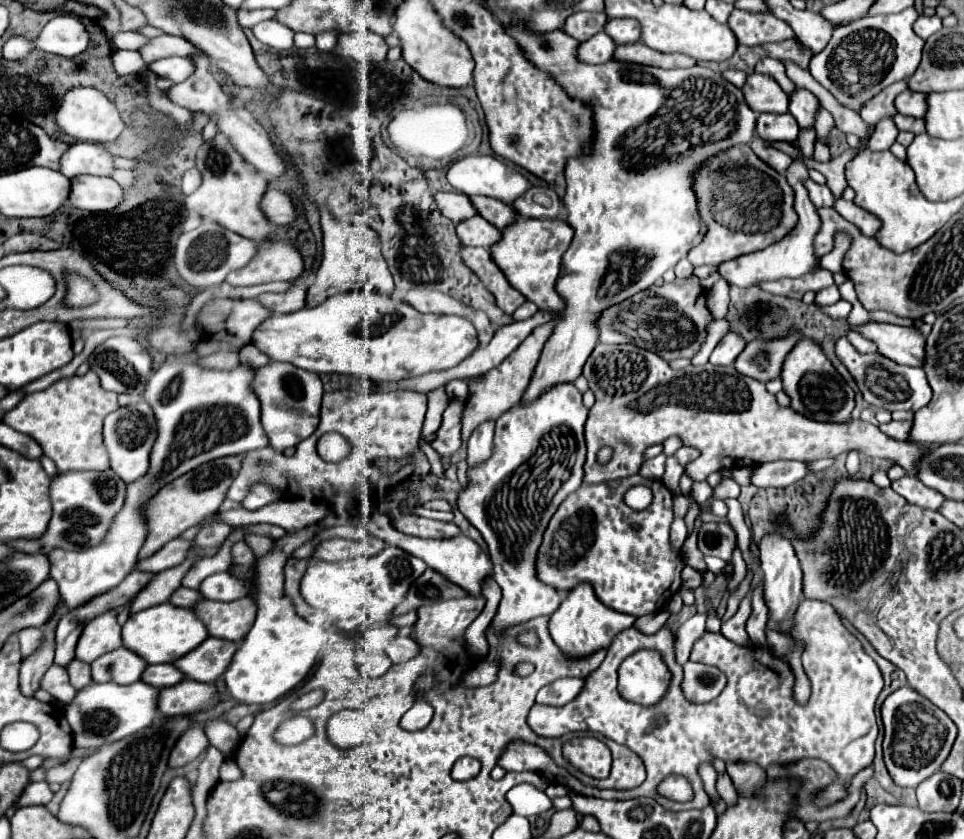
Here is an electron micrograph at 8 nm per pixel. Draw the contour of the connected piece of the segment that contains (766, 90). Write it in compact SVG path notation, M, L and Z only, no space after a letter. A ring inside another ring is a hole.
M747 75L747 81L741 91L747 99L747 105L755 113L785 113L789 107L787 95L779 87L779 83L775 83L775 79L771 79L769 75Z

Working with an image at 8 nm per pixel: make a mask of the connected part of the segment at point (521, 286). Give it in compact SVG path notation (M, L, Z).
M519 217L511 227L503 229L503 239L491 247L491 257L507 275L507 281L521 291L539 309L563 309L563 299L555 291L555 281L561 267L561 257L567 251L573 229L561 219L523 219Z

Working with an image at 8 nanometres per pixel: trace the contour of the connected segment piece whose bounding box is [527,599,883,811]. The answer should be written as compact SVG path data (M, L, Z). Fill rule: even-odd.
M803 599L795 611L795 623L791 625L791 635L799 641L805 643L803 651L803 669L811 681L811 697L805 705L799 705L793 697L793 685L795 685L795 673L789 667L785 659L775 655L767 647L747 647L747 645L737 645L723 637L721 633L705 633L701 639L695 641L693 651L691 651L691 661L705 663L705 665L715 665L727 675L727 687L723 693L703 705L689 703L683 693L681 693L681 679L684 677L683 668L675 663L673 651L669 651L669 637L673 633L663 627L655 635L643 635L635 627L629 627L615 635L613 643L609 645L605 661L585 679L583 691L567 705L563 707L549 707L549 705L533 705L527 717L527 725L537 731L537 735L545 737L561 737L571 731L591 731L591 733L601 733L603 737L625 745L633 753L637 753L647 769L647 781L633 789L633 791L599 791L599 789L587 789L587 791L575 791L579 795L587 797L599 797L599 799L633 799L633 797L657 797L655 787L657 783L671 773L679 773L689 779L693 787L693 801L689 803L673 803L669 799L657 797L657 801L669 809L669 811L685 811L685 809L703 809L709 805L709 797L703 791L703 783L699 777L699 765L703 763L713 763L713 759L721 759L725 763L759 763L759 767L767 769L769 765L791 765L797 763L803 757L817 757L823 759L825 763L831 765L835 771L837 779L819 789L815 795L815 805L819 809L835 805L839 799L847 797L847 783L851 777L855 777L863 767L869 767L875 757L875 739L877 739L877 721L875 721L875 701L877 695L883 689L883 677L877 667L877 663L865 653L863 645L859 639L843 625L841 615L823 601L813 601L813 599ZM641 649L653 649L663 655L663 661L667 663L667 669L671 671L671 687L667 687L667 695L655 707L639 707L639 703L627 703L617 691L617 671L619 663L627 659L627 655L641 651Z

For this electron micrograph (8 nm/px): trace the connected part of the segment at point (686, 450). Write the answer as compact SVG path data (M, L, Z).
M681 447L675 455L677 455L680 465L685 467L688 463L695 461L695 455L701 455L701 453L695 447Z

